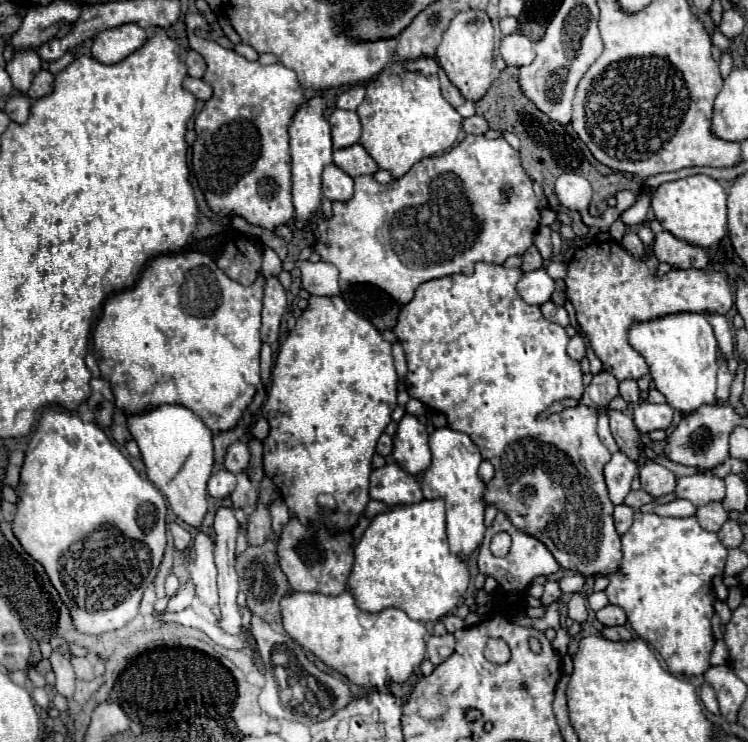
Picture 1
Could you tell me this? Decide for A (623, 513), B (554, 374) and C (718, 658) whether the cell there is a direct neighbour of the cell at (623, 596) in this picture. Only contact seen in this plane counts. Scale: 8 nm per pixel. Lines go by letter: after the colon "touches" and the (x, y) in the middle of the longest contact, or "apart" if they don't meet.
A: touches (631, 524)
B: touches (620, 556)
C: touches (710, 653)

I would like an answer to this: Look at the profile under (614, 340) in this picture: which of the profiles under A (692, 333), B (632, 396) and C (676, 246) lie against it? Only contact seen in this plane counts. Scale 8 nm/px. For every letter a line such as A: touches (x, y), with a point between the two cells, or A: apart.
A: touches (649, 319)
B: touches (627, 378)
C: touches (690, 268)

